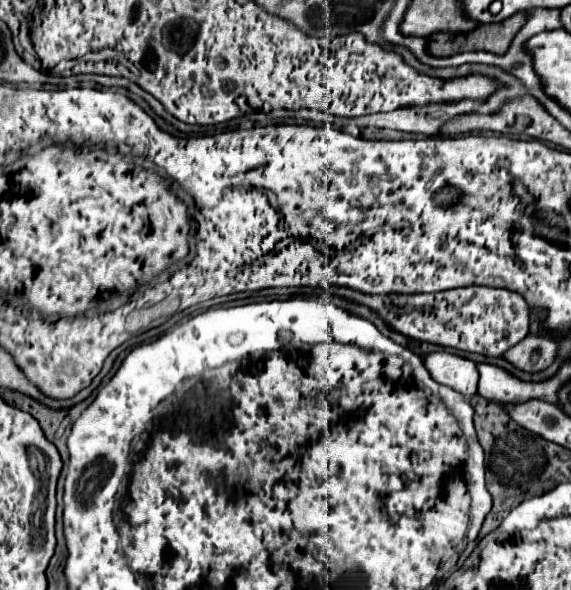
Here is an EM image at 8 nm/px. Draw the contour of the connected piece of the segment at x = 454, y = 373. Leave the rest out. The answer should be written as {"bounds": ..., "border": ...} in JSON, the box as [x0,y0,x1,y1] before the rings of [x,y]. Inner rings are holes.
{"bounds":[425,351,477,395],"border":[[[441,351],[425,355],[425,367],[433,375],[437,383],[443,383],[455,389],[461,395],[475,395],[477,393],[477,365],[469,359],[457,357],[453,353]]]}

